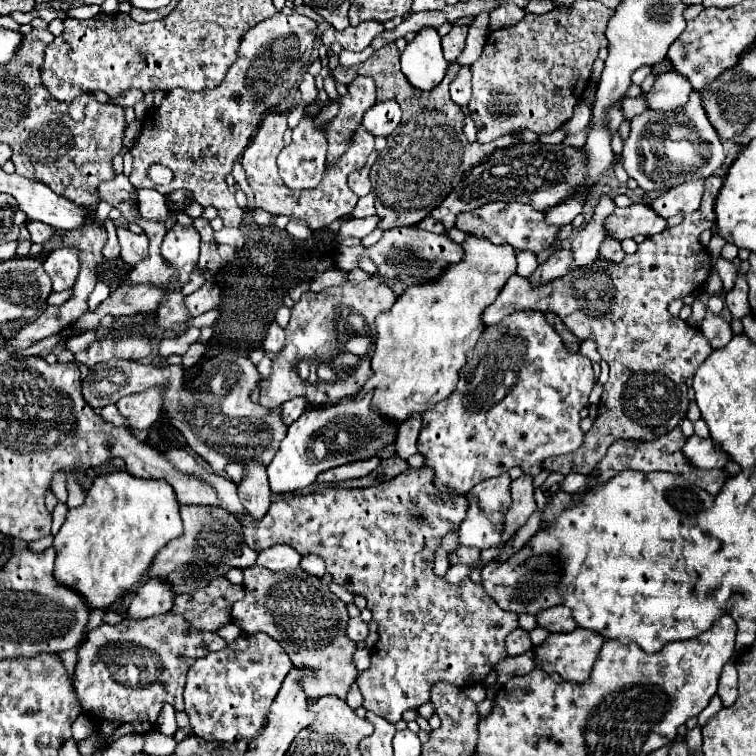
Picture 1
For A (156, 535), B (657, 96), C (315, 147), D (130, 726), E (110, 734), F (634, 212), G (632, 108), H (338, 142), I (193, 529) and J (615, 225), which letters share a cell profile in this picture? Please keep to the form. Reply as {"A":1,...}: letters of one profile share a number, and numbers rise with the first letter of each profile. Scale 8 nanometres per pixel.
{"A":1,"B":2,"C":3,"D":4,"E":4,"F":5,"G":6,"H":7,"I":8,"J":5}

